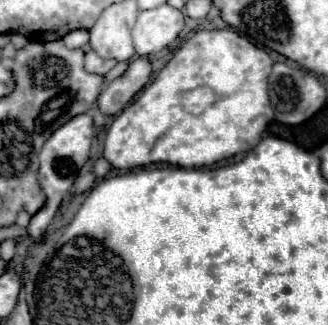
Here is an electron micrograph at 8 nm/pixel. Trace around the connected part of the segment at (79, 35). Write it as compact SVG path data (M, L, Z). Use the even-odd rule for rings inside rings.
M73 30L67 36L63 36L63 42L67 48L83 48L89 42L89 32L87 30Z

